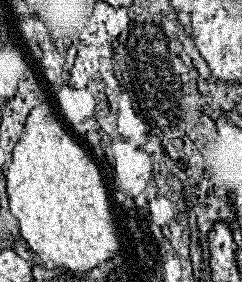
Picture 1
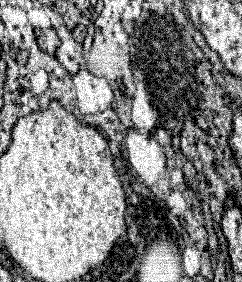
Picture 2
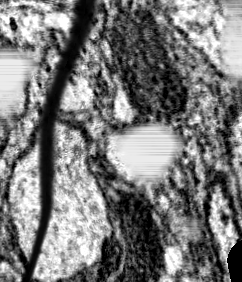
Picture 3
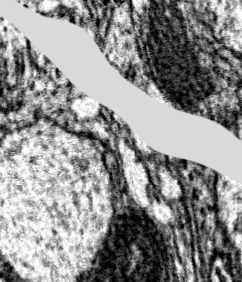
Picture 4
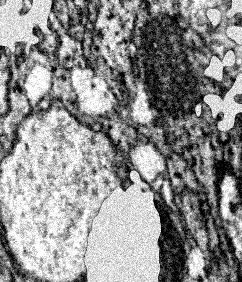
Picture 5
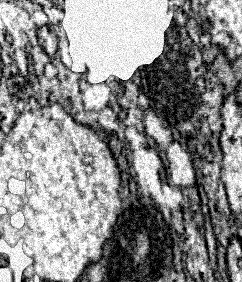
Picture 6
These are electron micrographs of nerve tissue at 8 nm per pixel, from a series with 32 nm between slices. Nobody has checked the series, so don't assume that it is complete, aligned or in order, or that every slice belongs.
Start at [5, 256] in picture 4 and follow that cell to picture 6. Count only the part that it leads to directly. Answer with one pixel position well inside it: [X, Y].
[54, 202]

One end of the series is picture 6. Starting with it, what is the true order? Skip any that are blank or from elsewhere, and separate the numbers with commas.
6, 4, 1, 2, 3, 5

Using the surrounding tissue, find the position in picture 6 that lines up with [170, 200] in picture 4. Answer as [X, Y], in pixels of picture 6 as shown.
[181, 184]

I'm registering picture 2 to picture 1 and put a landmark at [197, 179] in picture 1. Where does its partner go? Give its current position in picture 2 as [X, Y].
[206, 173]

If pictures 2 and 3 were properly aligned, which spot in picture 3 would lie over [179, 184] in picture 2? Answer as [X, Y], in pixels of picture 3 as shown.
[165, 182]

